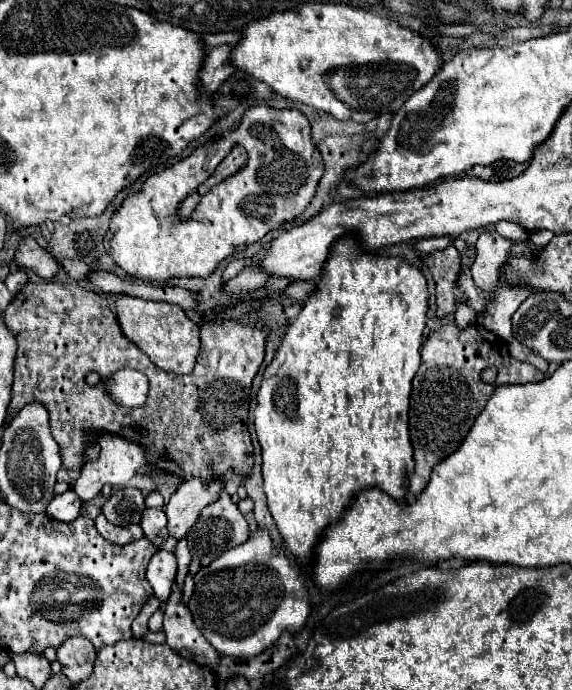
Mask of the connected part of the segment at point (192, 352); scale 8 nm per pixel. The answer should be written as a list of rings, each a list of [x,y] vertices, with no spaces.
[[[121,295],[115,301],[117,319],[123,329],[123,335],[133,341],[159,369],[167,373],[191,373],[199,353],[199,327],[193,323],[187,313],[167,301],[145,301],[139,297]]]

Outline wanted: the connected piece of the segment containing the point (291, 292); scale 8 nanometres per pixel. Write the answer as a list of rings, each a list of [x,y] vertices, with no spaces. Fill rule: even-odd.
[[[295,281],[287,287],[287,295],[289,297],[295,297],[297,301],[305,301],[305,293],[311,293],[315,291],[315,281]]]

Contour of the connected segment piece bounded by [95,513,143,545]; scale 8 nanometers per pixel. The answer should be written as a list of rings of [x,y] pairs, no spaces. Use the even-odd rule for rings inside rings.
[[[103,513],[97,515],[97,519],[95,519],[95,527],[97,527],[97,531],[99,531],[105,539],[109,539],[111,543],[119,543],[119,545],[125,545],[125,543],[131,543],[131,541],[143,537],[143,531],[141,531],[139,525],[117,527],[117,525],[109,523],[109,521],[105,519]]]

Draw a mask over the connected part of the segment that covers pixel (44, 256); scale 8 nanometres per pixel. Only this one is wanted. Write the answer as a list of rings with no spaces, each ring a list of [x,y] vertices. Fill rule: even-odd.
[[[27,237],[19,241],[19,249],[15,251],[15,261],[19,263],[19,267],[39,275],[43,281],[51,281],[61,269],[55,257],[51,257],[45,249],[41,249],[37,241],[27,241]]]

